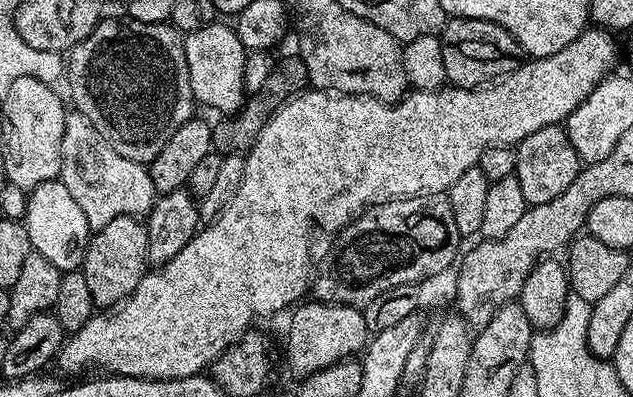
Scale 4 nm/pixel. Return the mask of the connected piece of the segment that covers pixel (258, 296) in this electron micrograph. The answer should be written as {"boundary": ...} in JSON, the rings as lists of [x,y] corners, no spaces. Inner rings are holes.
{"boundary":[[[598,26],[588,27],[573,42],[569,42],[565,50],[557,54],[528,59],[517,70],[500,76],[499,79],[489,84],[479,84],[476,88],[444,86],[433,92],[415,90],[404,95],[402,100],[394,102],[377,100],[373,96],[332,94],[327,90],[304,90],[298,95],[283,100],[259,132],[255,144],[246,153],[245,174],[241,178],[241,186],[237,186],[237,194],[233,194],[231,201],[220,210],[214,220],[200,227],[189,242],[189,246],[185,246],[185,250],[181,250],[177,258],[148,271],[143,281],[137,286],[137,290],[133,290],[129,298],[125,298],[110,310],[96,311],[95,315],[89,318],[89,322],[81,326],[81,330],[70,333],[64,339],[62,348],[59,349],[57,364],[60,364],[67,372],[83,372],[86,368],[95,367],[100,368],[100,373],[103,374],[128,376],[142,380],[180,380],[200,375],[204,370],[210,369],[211,363],[254,325],[251,323],[254,322],[255,316],[271,316],[274,312],[281,311],[282,308],[290,309],[306,297],[303,296],[306,292],[308,295],[309,281],[312,279],[313,272],[312,269],[303,268],[303,259],[307,256],[307,239],[311,236],[311,224],[320,224],[321,227],[338,233],[346,229],[360,212],[366,212],[372,204],[383,204],[387,200],[403,200],[407,196],[433,192],[446,193],[447,189],[453,186],[453,182],[457,182],[457,178],[465,174],[465,170],[478,165],[481,154],[486,148],[516,146],[525,138],[529,138],[533,130],[541,130],[550,124],[562,125],[567,116],[573,114],[573,110],[581,106],[581,102],[585,102],[585,98],[602,82],[604,76],[614,69],[611,68],[615,64],[614,39],[616,40],[616,37],[610,31]]]}

